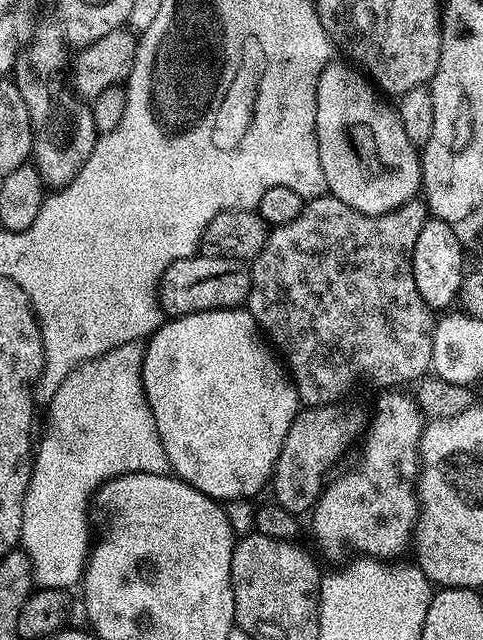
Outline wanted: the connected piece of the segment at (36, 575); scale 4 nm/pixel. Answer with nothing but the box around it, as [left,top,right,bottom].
[19,342,172,590]

